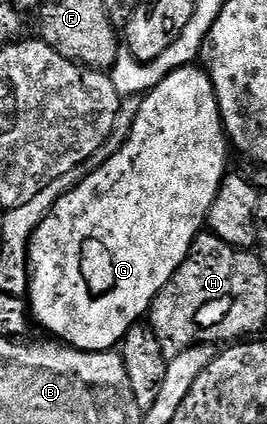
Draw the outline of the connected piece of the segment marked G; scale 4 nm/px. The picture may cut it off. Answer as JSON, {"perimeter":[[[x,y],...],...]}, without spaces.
{"perimeter":[[[196,64],[179,66],[177,70],[171,70],[156,87],[143,95],[141,111],[138,112],[133,130],[120,151],[107,158],[91,174],[87,174],[73,190],[61,196],[52,206],[51,212],[36,225],[27,248],[30,277],[26,295],[35,321],[37,318],[52,333],[49,335],[55,336],[61,343],[75,346],[78,350],[111,350],[123,342],[127,330],[137,325],[143,319],[140,318],[143,314],[145,317],[151,311],[152,302],[158,296],[158,292],[174,276],[176,269],[187,260],[192,241],[205,229],[208,213],[214,204],[214,196],[218,196],[218,188],[229,169],[228,150],[230,151],[228,135],[224,132],[224,122],[220,118],[218,100],[214,96],[214,88],[208,73]]]}

